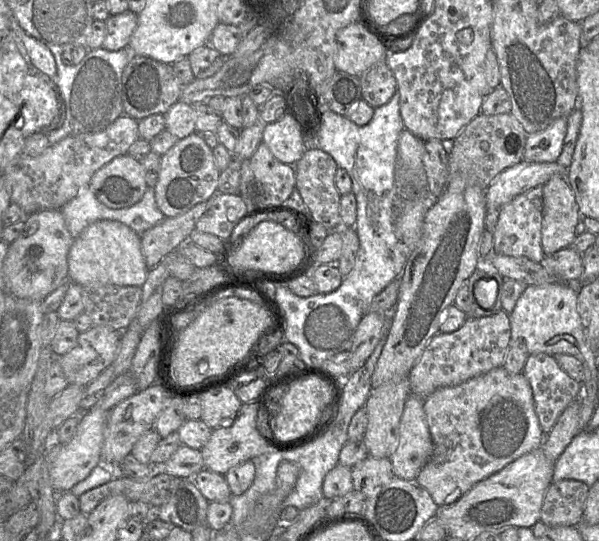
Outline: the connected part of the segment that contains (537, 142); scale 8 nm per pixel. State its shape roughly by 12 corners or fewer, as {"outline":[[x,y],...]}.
{"outline":[[568,117],[528,134],[523,160],[555,162]]}

